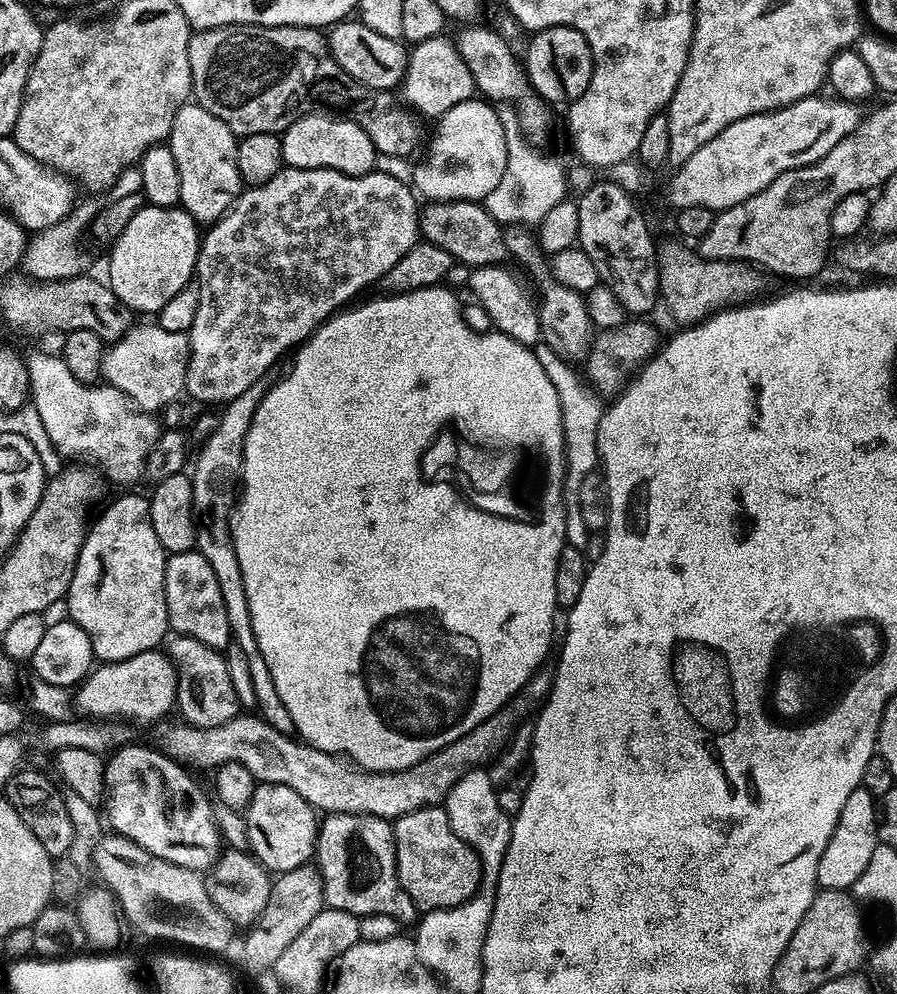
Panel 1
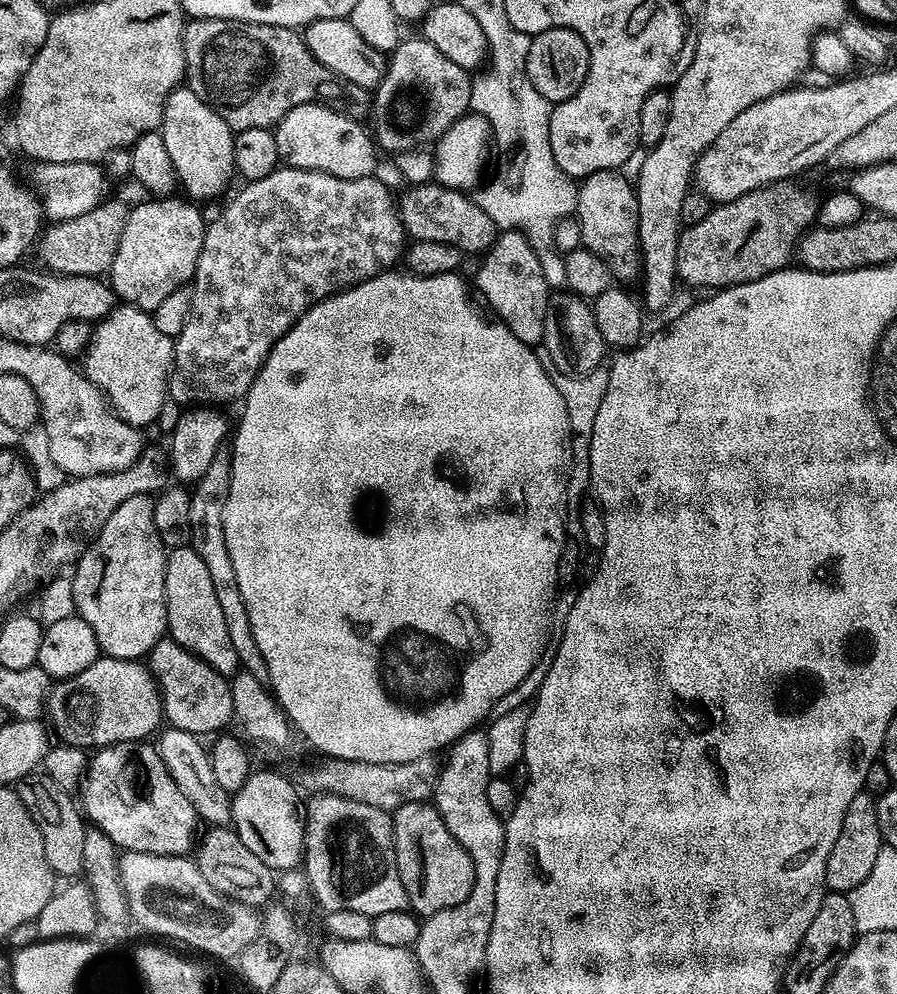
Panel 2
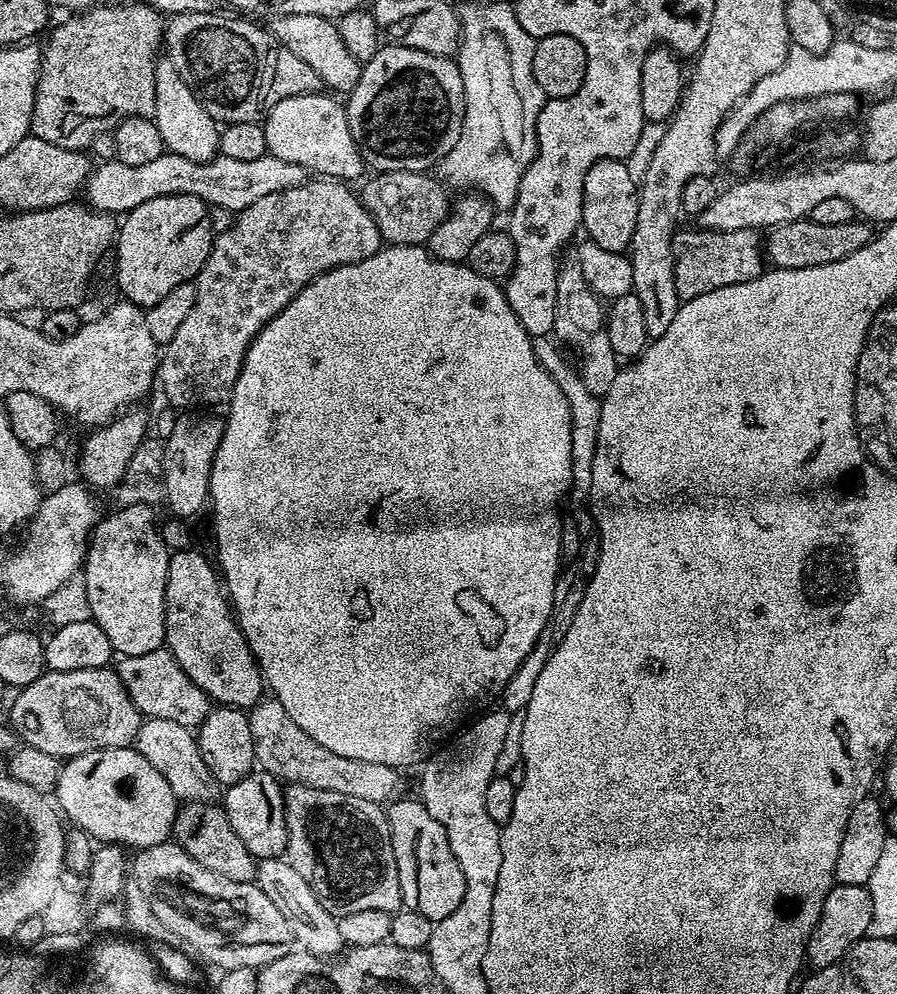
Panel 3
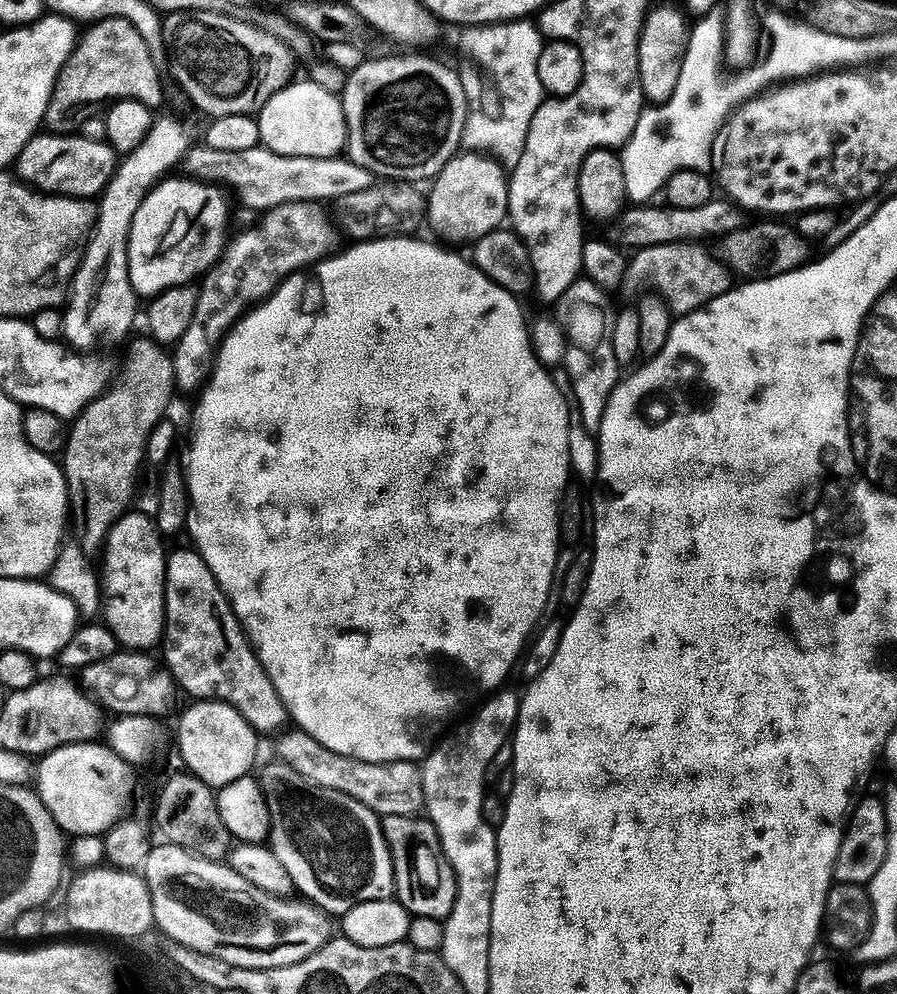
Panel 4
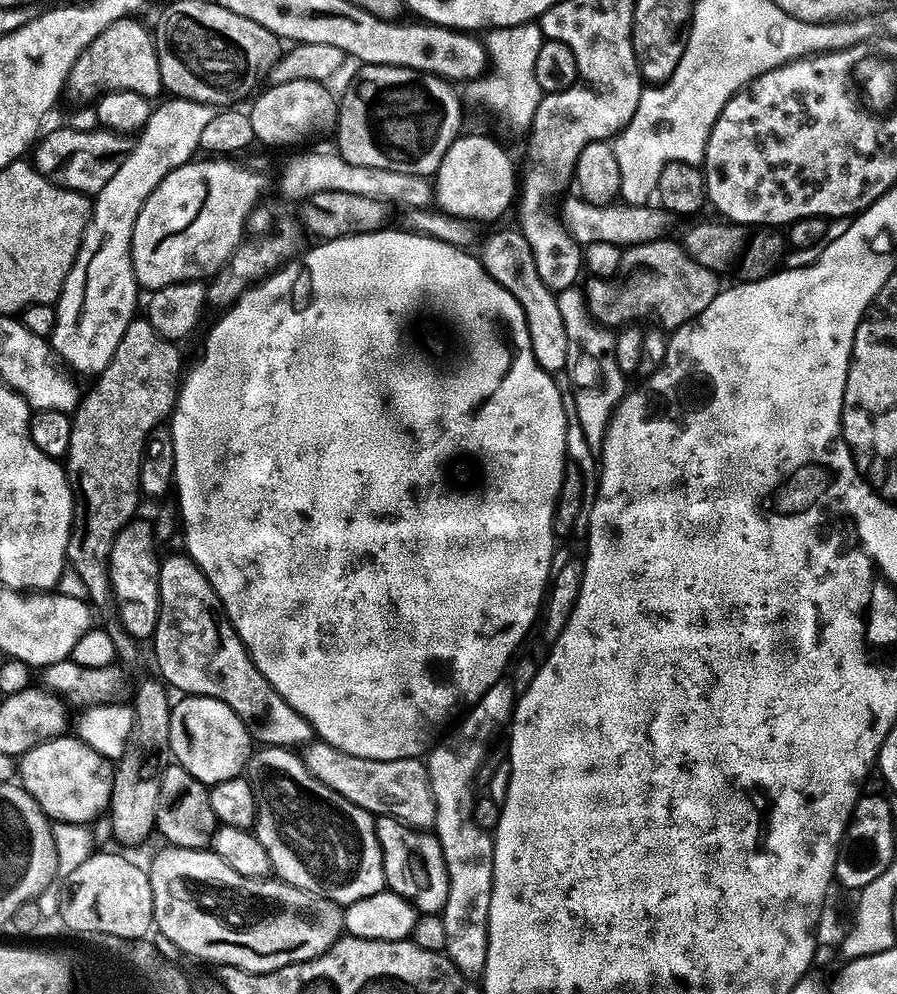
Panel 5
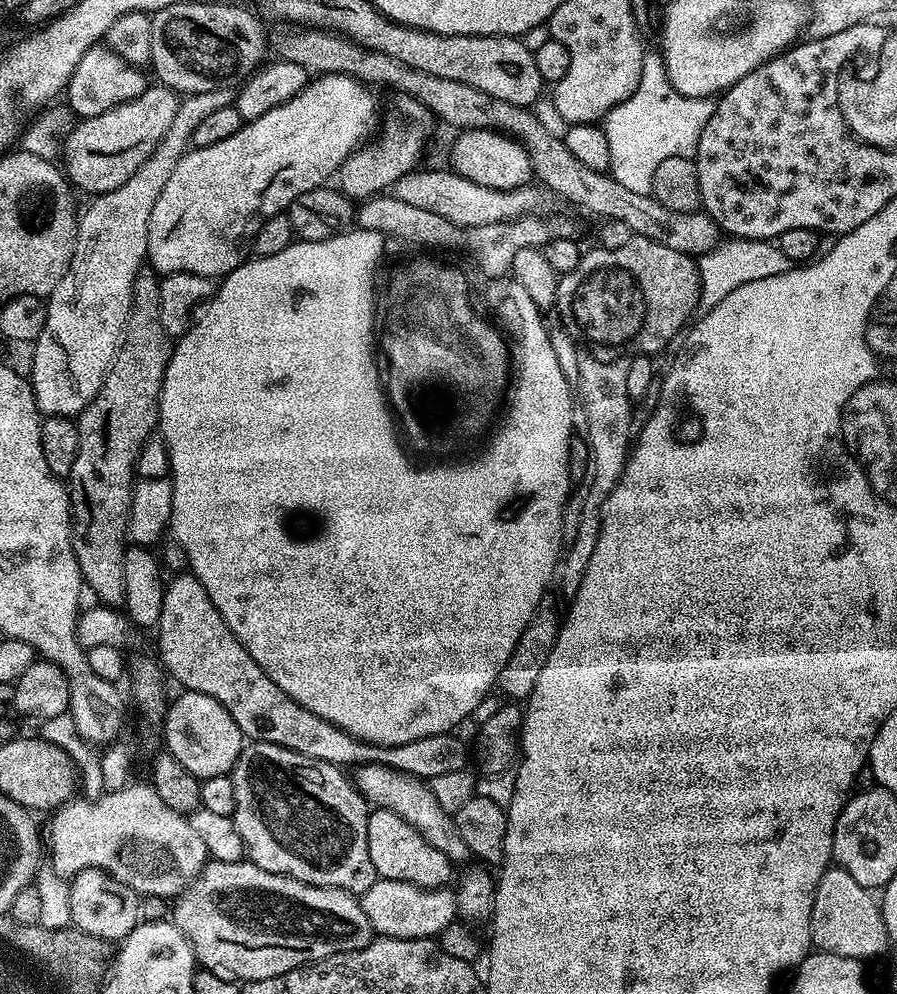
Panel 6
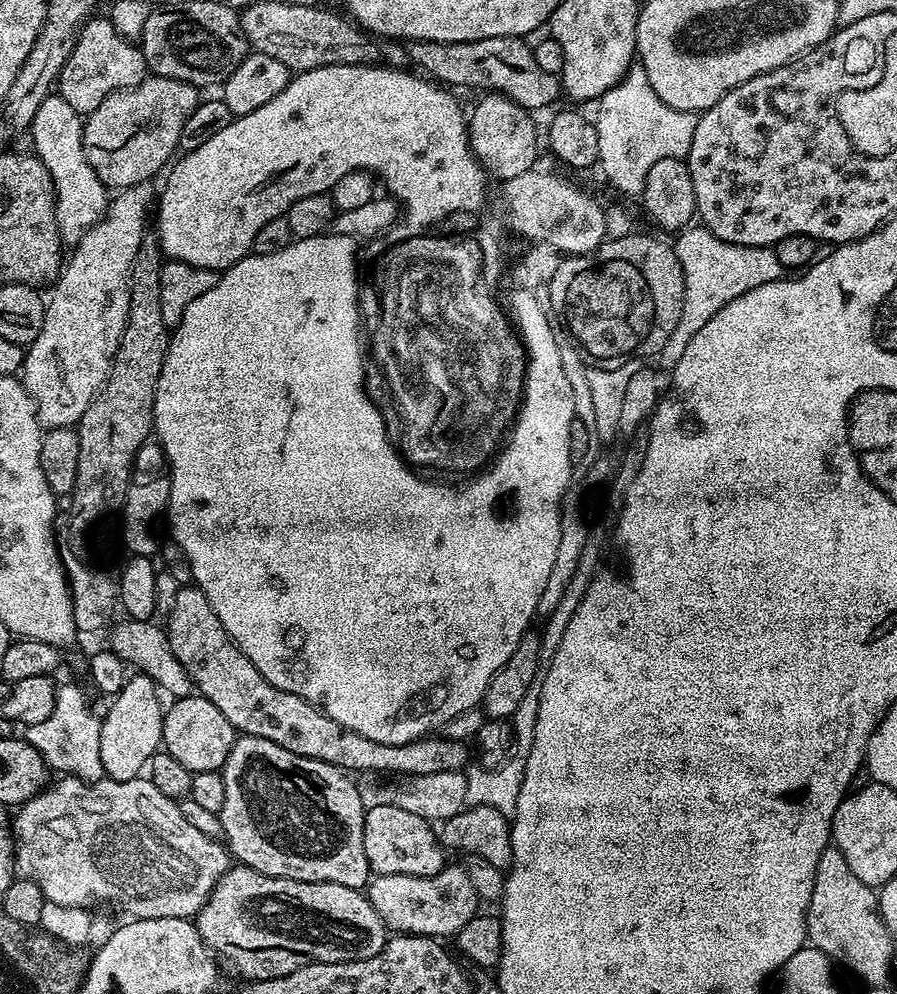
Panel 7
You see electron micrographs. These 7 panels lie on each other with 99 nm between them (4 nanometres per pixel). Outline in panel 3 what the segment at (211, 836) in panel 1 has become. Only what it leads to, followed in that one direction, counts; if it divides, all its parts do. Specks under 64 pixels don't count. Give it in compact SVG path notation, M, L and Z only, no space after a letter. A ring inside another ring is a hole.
M135 747L99 748L72 757L60 769L55 792L59 811L93 841L139 850L167 844L172 836L178 807L174 790Z

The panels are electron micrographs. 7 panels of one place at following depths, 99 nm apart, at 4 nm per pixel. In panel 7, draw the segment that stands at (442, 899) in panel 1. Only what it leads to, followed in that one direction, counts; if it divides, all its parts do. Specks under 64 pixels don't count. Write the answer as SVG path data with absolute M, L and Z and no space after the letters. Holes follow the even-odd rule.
M381 802L364 813L362 846L366 846L366 862L377 876L386 874L410 874L433 876L446 866L446 849L440 843L437 829L424 817L410 814L399 806Z

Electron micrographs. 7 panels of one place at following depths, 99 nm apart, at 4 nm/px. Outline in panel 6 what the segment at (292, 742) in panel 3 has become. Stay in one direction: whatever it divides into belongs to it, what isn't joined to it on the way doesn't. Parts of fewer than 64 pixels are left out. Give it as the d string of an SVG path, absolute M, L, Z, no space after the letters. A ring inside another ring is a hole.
M365 764L357 767L355 772L355 788L372 808L386 808L398 814L404 821L410 822L422 834L422 838L430 843L430 846L442 850L452 863L464 864L471 859L470 850L457 830L455 817L440 806L427 781L381 764Z

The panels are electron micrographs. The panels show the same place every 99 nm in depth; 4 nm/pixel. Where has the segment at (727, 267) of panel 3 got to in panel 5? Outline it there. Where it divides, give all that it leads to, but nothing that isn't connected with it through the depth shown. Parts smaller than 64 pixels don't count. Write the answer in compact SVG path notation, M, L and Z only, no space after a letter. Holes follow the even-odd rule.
M668 239L625 247L620 270L615 276L589 279L583 294L588 301L588 311L597 324L609 330L620 330L626 322L653 320L656 323L653 325L661 329L675 330L702 314L702 310L714 302L722 290L721 277L694 262L694 258L690 258L690 254L686 254L684 247L678 246L675 239Z

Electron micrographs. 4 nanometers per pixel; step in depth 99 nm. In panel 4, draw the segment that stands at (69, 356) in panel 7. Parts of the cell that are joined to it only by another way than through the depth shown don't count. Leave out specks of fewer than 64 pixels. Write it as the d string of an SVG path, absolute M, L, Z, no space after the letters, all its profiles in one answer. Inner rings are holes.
M170 116L153 119L150 130L144 141L133 152L127 153L117 163L116 170L108 179L108 184L98 197L98 211L96 226L88 237L88 245L84 247L84 257L80 260L78 270L72 275L70 291L66 301L64 313L64 335L73 349L96 350L99 344L116 344L132 328L136 320L136 303L138 297L132 289L130 274L128 273L128 235L130 226L134 222L134 214L144 200L144 195L153 184L161 178L167 177L172 167L183 161L188 153L190 141L187 132Z

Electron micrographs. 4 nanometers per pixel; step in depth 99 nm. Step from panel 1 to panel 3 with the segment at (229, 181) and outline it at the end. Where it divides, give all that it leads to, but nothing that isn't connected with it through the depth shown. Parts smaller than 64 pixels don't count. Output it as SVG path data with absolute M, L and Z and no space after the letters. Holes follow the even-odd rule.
M167 56L157 59L155 68L155 114L152 117L162 135L165 149L189 158L190 161L210 161L219 153L218 122L202 106L188 81L174 67Z

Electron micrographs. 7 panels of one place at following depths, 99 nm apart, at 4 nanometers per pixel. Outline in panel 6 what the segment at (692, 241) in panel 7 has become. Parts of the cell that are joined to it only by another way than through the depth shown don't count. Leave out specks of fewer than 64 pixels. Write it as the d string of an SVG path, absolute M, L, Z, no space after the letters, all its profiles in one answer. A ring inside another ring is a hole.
M732 238L699 257L698 267L700 270L699 307L707 310L718 306L718 302L726 298L726 294L734 294L738 286L746 286L746 282L758 282L762 278L774 278L778 274L790 271L794 265L790 258L786 258L786 254L782 254L779 243L772 240Z

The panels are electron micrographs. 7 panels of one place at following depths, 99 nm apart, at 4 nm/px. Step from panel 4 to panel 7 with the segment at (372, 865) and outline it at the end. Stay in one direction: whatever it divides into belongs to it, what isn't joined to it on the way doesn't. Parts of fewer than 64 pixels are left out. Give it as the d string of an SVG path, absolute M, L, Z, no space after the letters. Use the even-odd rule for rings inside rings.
M237 735L234 746L226 758L224 767L224 781L226 782L226 798L222 801L222 810L219 812L220 830L226 847L233 857L236 856L245 868L253 868L267 876L277 876L287 880L301 880L302 882L334 882L338 886L350 886L363 889L370 879L370 869L366 862L366 846L362 846L362 830L364 829L364 813L366 803L360 797L353 777L347 771L335 768L333 764L327 764L321 760L311 760L298 754L290 754L290 750L282 750L274 742L266 738L254 738L253 736Z

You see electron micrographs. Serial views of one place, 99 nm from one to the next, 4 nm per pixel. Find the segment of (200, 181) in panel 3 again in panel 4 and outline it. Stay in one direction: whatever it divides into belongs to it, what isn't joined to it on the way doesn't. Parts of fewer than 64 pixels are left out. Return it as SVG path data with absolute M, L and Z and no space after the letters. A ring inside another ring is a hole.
M207 146L189 147L182 161L183 175L194 180L233 188L248 208L267 210L286 202L338 202L354 190L366 190L374 182L373 174L343 155L330 158L302 158L274 154L274 150L257 146L250 150L214 150Z

